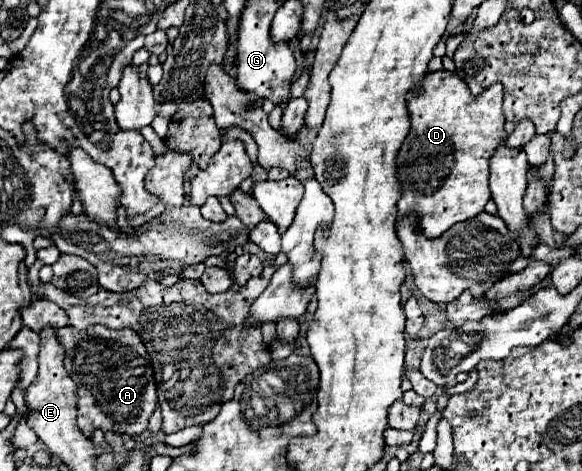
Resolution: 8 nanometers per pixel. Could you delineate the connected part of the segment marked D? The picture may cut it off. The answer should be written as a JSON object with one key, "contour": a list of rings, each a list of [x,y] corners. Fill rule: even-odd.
{"contour":[[[436,71],[424,79],[420,93],[408,95],[412,129],[398,153],[402,181],[398,219],[416,213],[420,217],[420,233],[440,237],[452,225],[482,213],[490,199],[490,159],[508,137],[502,113],[504,87],[502,83],[494,83],[484,93],[472,95],[456,73]]]}

